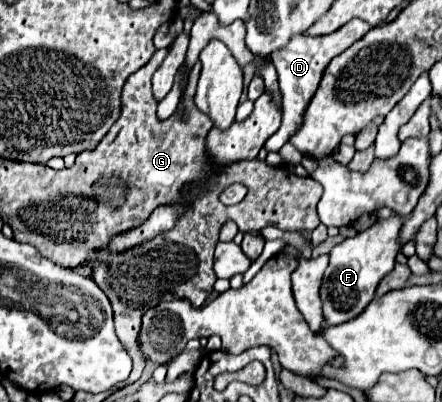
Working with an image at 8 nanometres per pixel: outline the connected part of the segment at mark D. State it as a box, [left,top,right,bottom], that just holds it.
[264,18,371,152]

